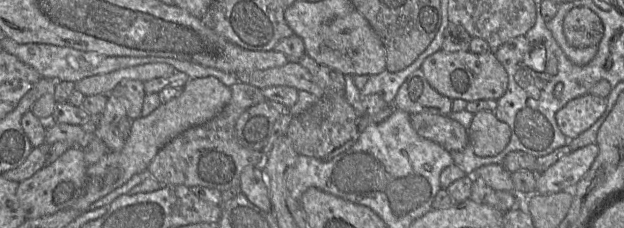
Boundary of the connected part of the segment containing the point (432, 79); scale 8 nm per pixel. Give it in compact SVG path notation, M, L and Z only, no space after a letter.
M439 50L428 56L421 70L428 83L440 94L467 102L501 98L508 87L508 74L492 51L476 54L470 51L446 52Z

